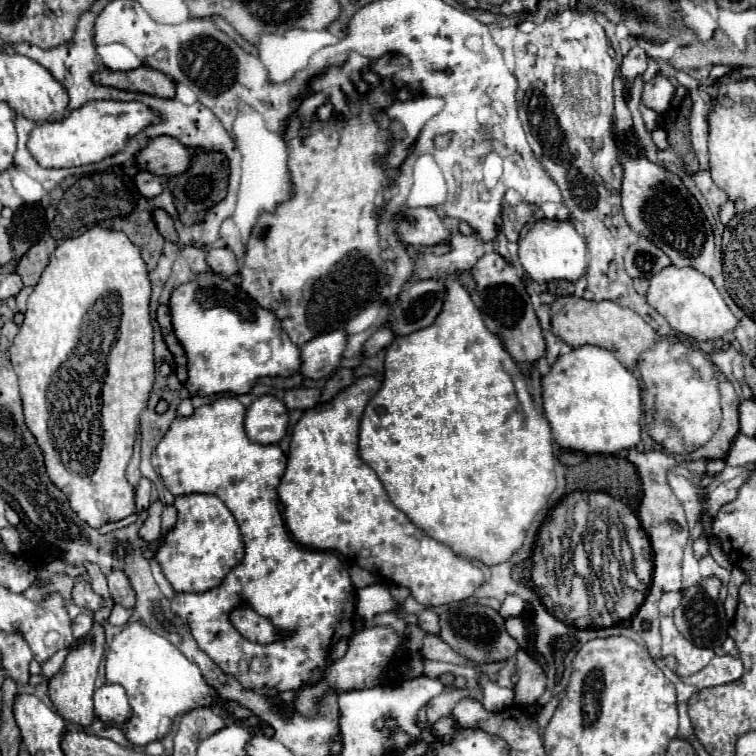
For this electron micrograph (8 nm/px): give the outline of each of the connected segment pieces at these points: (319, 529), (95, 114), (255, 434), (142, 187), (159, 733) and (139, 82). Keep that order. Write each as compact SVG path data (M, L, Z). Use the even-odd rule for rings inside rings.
M360 377L354 385L340 391L332 401L320 403L308 409L296 423L290 451L288 467L278 487L278 497L284 505L286 527L296 543L322 551L338 551L354 559L366 571L376 571L388 581L408 587L412 597L428 607L446 605L472 597L472 593L482 585L484 575L470 561L458 557L450 547L424 535L398 507L394 507L376 475L376 471L358 457L358 427L366 403L378 393L380 381L376 377Z
M90 101L84 107L70 111L62 121L38 125L28 139L28 149L42 167L60 169L90 165L122 151L130 137L160 121L160 115L140 101Z
M262 395L248 407L244 425L254 443L278 443L288 429L288 409L274 395Z
M140 171L134 181L136 181L138 191L144 197L148 197L148 199L154 199L154 197L158 197L162 193L162 183L160 183L160 177L158 175L152 175L148 171Z
M140 621L126 625L108 645L106 683L118 683L126 689L132 717L122 723L120 729L132 745L148 745L150 741L162 739L170 731L174 717L196 707L212 707L218 701L216 689L206 683L200 667Z
M140 65L132 71L110 71L110 69L102 69L96 71L92 75L92 81L100 85L108 85L108 87L116 87L116 89L124 89L124 91L140 91L140 93L148 93L148 95L156 95L156 97L168 97L172 99L176 95L174 89L174 81L168 79L164 73L150 69L146 65Z

